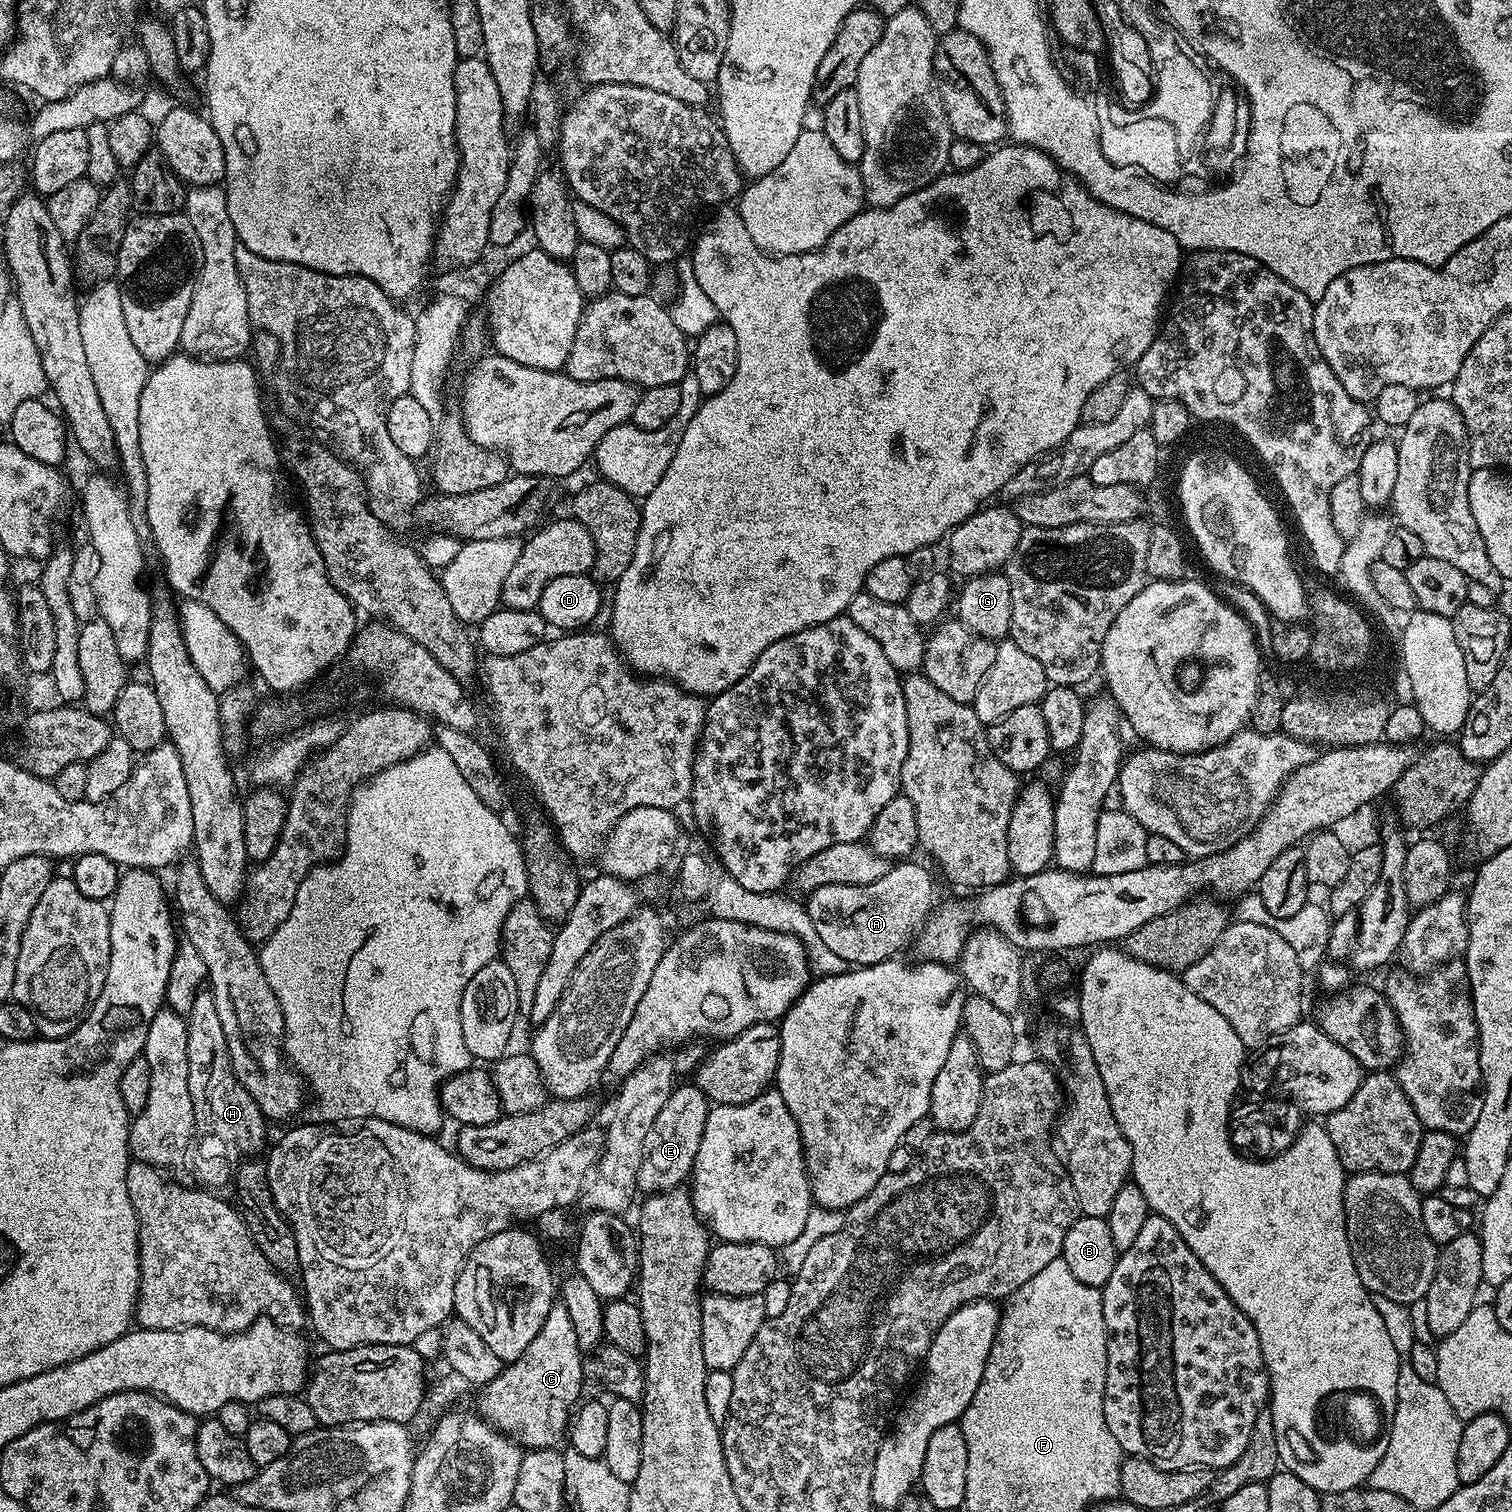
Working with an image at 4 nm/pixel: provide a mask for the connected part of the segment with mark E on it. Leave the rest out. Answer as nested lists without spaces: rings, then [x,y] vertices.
[[[695,1083],[681,1084],[684,1084],[681,1088],[680,1085],[673,1087],[670,1098],[666,1098],[666,1106],[658,1110],[658,1118],[654,1118],[646,1134],[644,1161],[640,1163],[636,1179],[636,1187],[641,1193],[671,1192],[679,1189],[683,1185],[680,1183],[689,1179],[694,1166],[698,1142],[702,1142],[702,1130],[706,1126],[710,1101]]]

